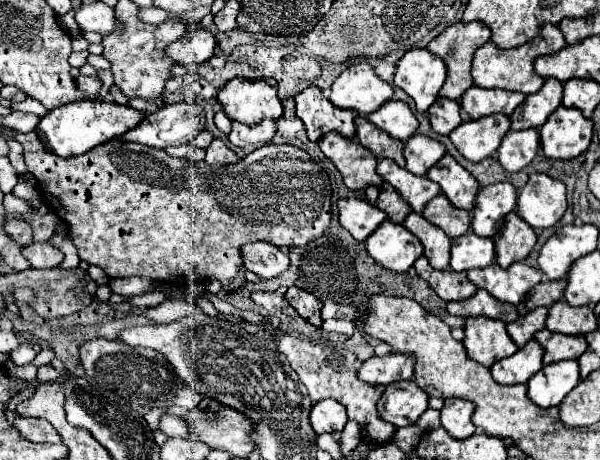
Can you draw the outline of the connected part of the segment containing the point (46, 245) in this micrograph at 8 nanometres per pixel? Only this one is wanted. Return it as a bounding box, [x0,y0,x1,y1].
[23,241,65,269]

